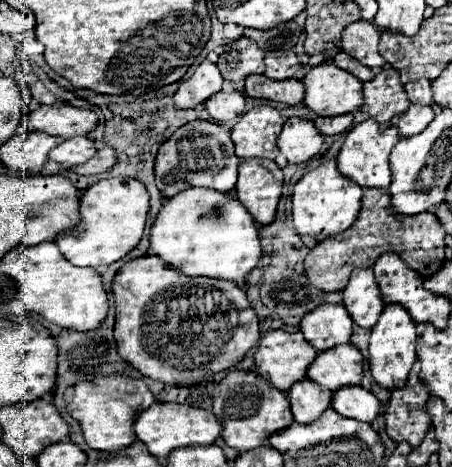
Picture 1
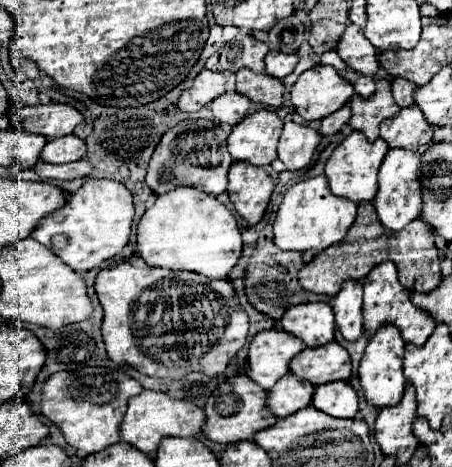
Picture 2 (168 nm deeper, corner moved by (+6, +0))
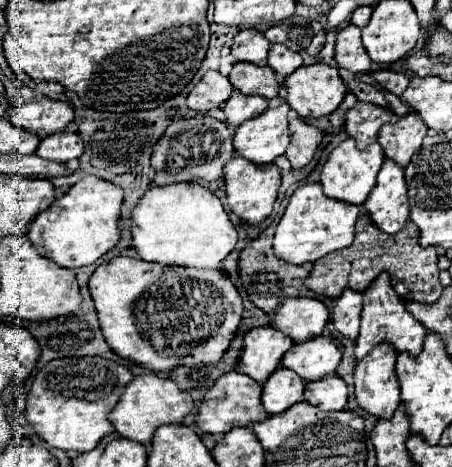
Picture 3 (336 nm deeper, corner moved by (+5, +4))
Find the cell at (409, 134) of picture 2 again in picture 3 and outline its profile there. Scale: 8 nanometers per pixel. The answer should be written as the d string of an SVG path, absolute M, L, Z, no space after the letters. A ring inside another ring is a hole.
M410 113L396 123L386 123L378 133L378 143L386 159L392 159L400 167L406 167L412 155L420 149L426 133L428 127L424 125L422 117L418 113Z

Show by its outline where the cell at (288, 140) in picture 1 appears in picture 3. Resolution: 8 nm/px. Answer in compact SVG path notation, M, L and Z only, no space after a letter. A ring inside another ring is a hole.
M302 119L290 121L290 133L292 133L292 139L290 139L286 157L292 163L292 169L302 169L312 161L318 145L322 143L324 133Z

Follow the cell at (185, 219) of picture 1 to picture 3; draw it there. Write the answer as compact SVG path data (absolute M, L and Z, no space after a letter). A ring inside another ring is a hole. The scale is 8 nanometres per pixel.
M174 183L152 187L132 209L132 247L142 261L216 269L236 245L236 229L220 199L198 183Z

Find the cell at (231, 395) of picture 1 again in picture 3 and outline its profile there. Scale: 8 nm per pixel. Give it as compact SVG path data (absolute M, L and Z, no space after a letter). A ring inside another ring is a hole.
M238 371L222 373L214 381L214 385L206 391L206 395L202 397L202 405L200 405L198 413L196 413L196 425L204 433L224 435L234 427L246 427L250 423L264 421L268 417L268 413L262 407L260 395L262 395L262 385L256 383L252 377L248 377L244 373L238 373Z

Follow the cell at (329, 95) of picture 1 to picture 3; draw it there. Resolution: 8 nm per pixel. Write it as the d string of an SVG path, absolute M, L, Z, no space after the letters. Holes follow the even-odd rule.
M324 63L302 65L288 75L282 85L288 91L286 103L302 119L330 115L346 95L346 85L342 83L338 69Z

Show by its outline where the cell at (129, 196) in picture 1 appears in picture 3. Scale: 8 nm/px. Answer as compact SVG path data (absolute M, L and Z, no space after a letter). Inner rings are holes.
M84 177L70 191L56 199L48 209L38 213L30 223L28 237L36 251L66 269L92 265L120 241L120 207L124 193L118 185L102 181L100 177Z

